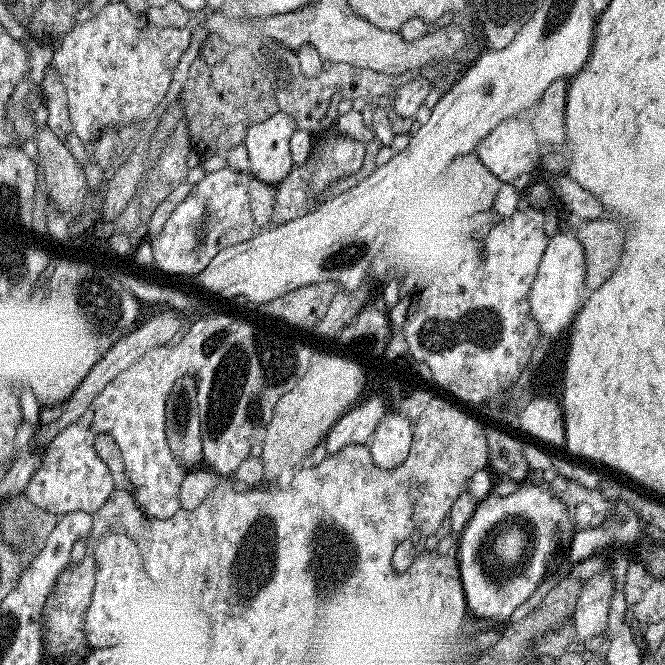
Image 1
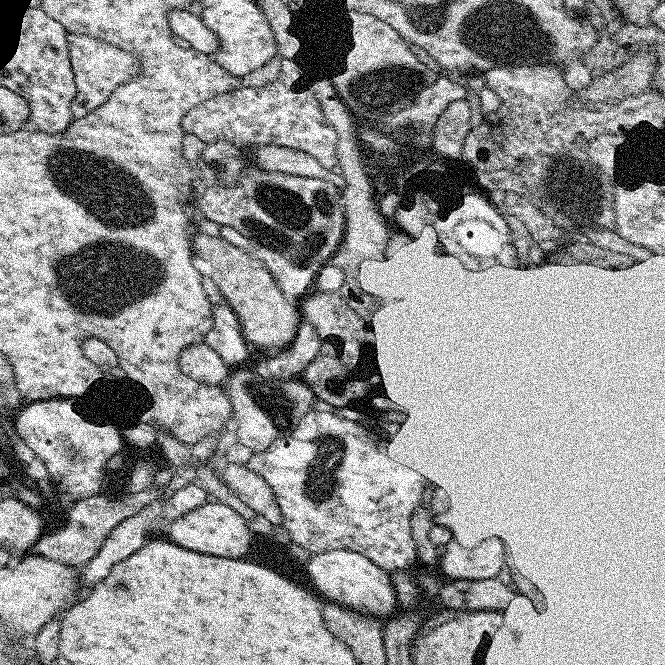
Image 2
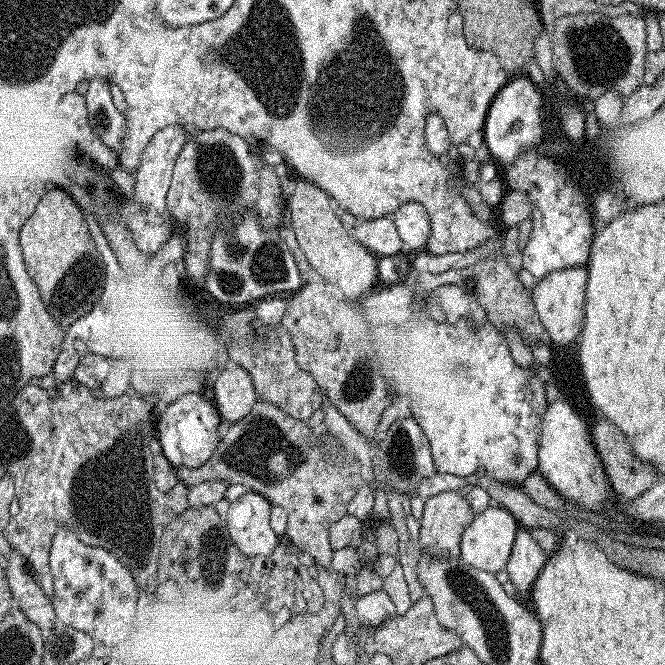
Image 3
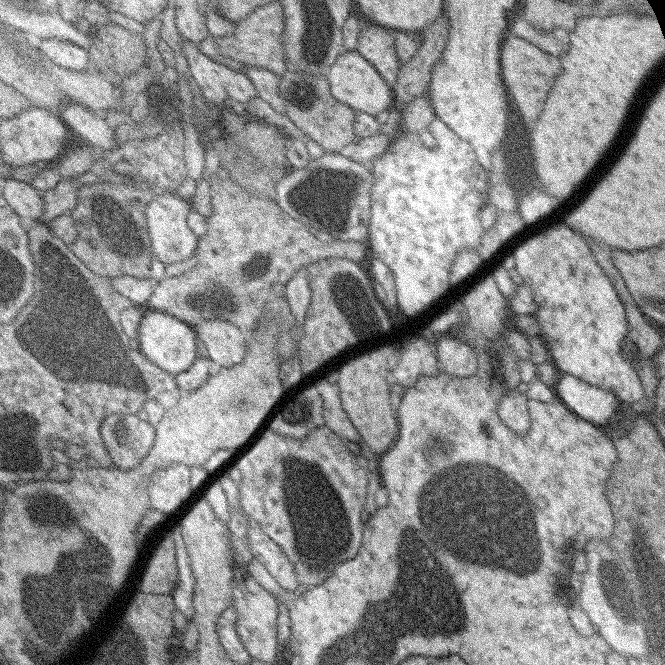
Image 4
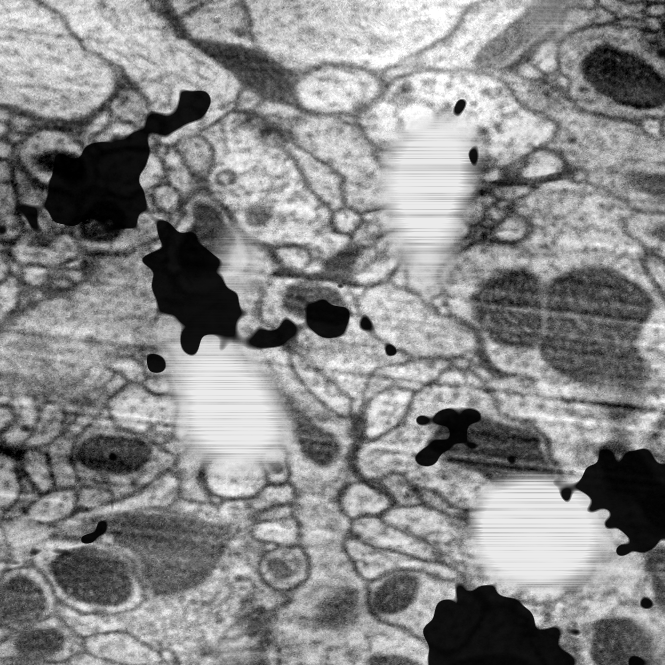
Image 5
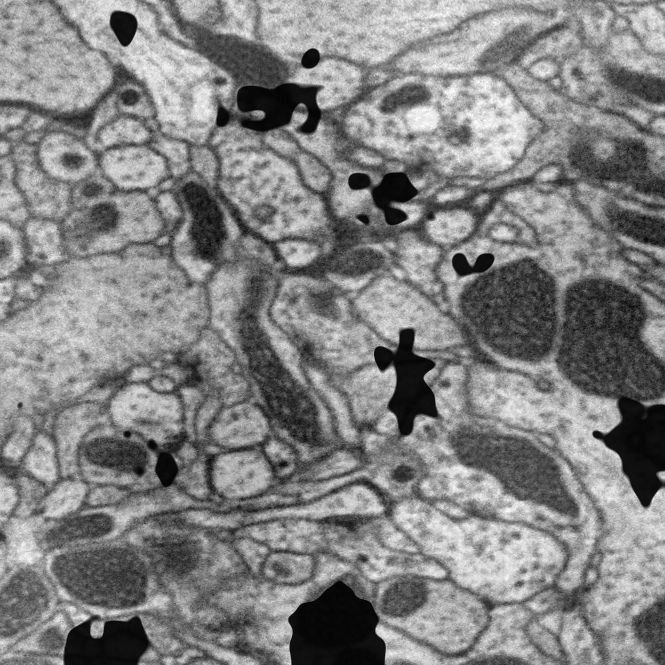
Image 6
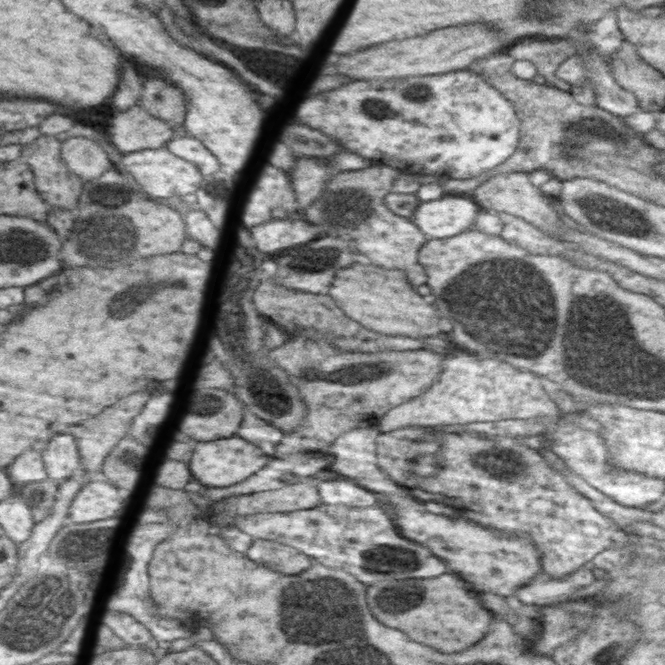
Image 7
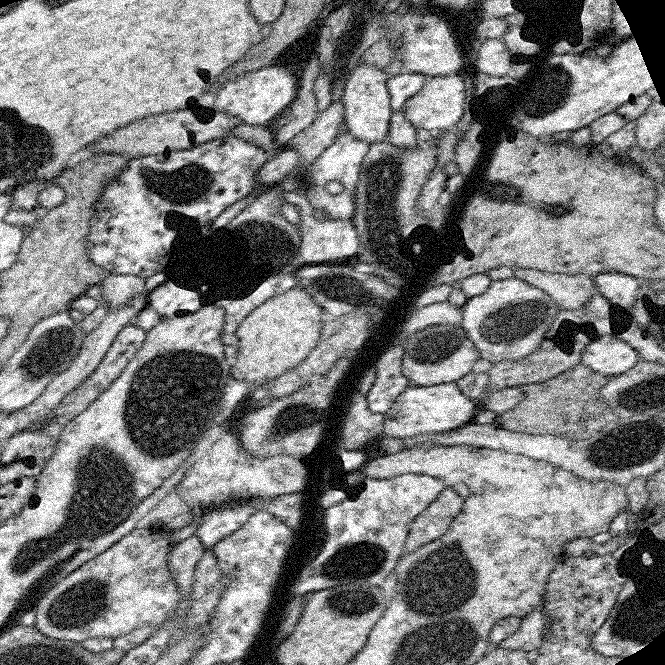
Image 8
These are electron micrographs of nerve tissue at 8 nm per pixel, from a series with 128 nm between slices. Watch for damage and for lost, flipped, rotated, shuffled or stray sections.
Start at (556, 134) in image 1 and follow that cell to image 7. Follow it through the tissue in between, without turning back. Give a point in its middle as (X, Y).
(137, 131)

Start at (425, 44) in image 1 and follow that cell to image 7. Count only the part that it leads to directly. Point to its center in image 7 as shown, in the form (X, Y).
(59, 188)

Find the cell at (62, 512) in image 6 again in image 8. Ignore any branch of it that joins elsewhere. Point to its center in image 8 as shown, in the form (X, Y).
(607, 356)

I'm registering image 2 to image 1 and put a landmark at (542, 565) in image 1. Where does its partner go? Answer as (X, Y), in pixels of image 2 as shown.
(47, 479)

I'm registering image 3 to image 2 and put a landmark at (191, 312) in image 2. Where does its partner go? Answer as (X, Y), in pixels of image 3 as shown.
(363, 193)

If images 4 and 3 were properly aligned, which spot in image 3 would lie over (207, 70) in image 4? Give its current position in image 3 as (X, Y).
(375, 631)

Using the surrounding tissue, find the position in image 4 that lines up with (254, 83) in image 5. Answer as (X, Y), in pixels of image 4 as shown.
(508, 142)

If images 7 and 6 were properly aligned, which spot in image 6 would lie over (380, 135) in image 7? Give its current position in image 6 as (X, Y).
(395, 141)

